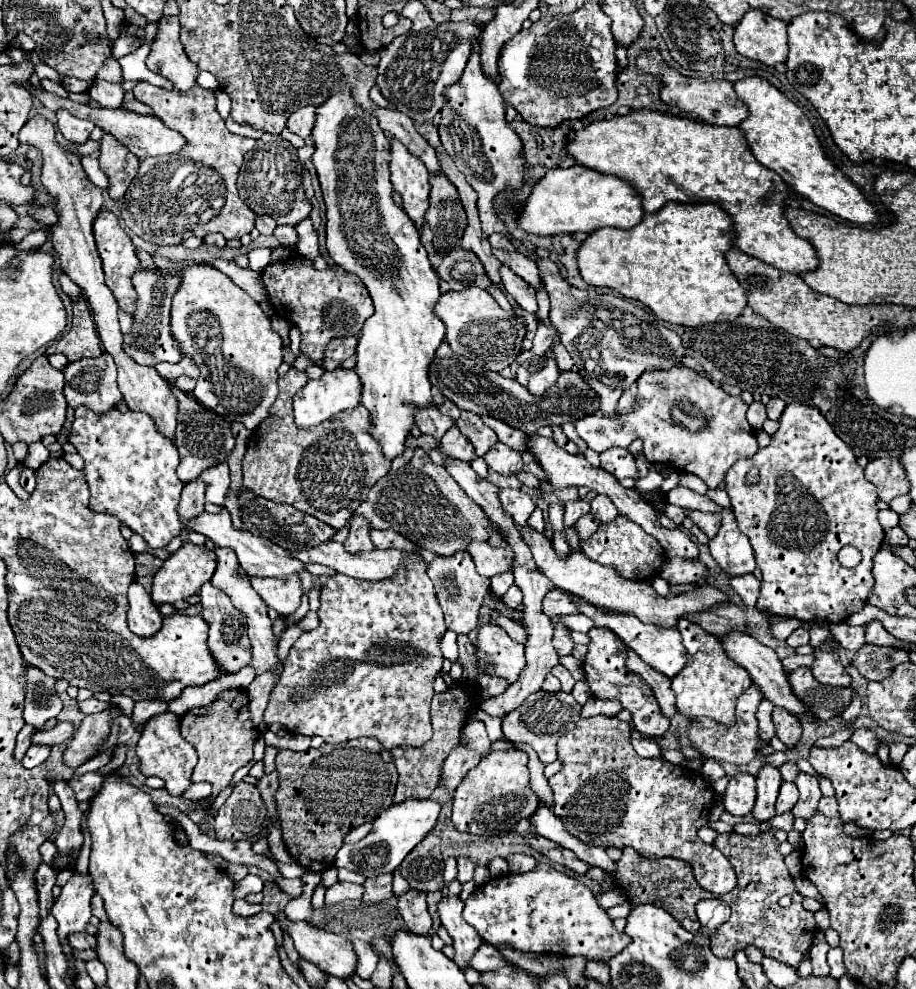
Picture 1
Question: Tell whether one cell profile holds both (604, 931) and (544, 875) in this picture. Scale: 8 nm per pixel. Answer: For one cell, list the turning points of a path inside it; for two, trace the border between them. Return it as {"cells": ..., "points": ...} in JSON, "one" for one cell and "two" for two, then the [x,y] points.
{"cells":"one","points":[[556,883]]}

